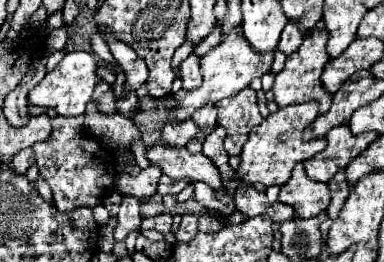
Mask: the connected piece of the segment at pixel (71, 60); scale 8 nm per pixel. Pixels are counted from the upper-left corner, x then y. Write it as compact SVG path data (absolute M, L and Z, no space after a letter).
M73 51L73 53L67 53L53 71L49 71L45 75L45 79L29 91L27 99L29 99L29 105L37 105L37 107L51 107L55 109L57 115L63 115L63 117L79 117L85 113L85 107L87 107L87 101L91 99L93 95L93 89L95 85L101 81L95 73L97 69L97 63L95 63L95 55L93 53L87 53L87 51Z

